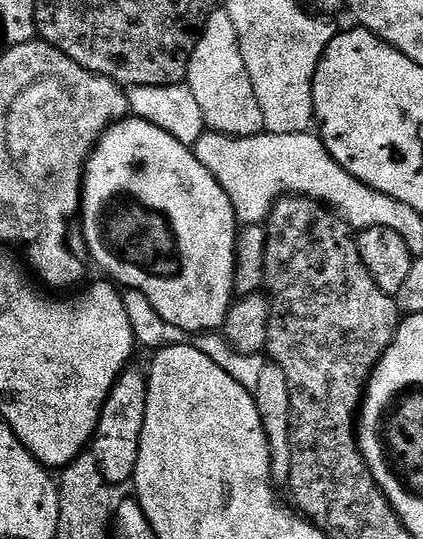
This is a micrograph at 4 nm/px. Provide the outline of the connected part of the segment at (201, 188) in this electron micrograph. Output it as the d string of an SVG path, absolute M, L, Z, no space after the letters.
M126 117L120 123L114 123L112 127L108 127L105 134L101 136L101 140L94 146L89 162L85 165L85 182L79 219L80 222L85 222L85 239L89 242L89 251L93 254L94 261L103 270L109 271L108 278L116 281L122 288L141 290L145 293L151 305L162 315L163 321L170 328L178 327L181 331L193 331L192 333L220 332L224 328L229 309L235 302L239 220L231 197L227 195L223 185L197 160L192 150L181 144L171 133L157 128L145 119L136 117Z

